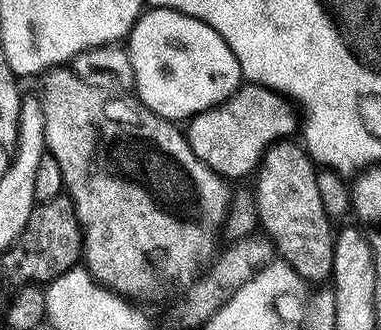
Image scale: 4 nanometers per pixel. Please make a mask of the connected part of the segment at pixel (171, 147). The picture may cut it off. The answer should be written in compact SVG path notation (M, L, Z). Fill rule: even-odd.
M66 66L54 68L42 76L43 92L41 98L43 101L43 112L45 113L45 129L43 130L43 140L47 142L47 151L57 161L57 165L61 165L61 177L63 178L63 186L65 188L66 198L70 199L75 207L75 215L79 219L79 225L83 229L83 253L81 256L82 262L85 264L86 270L90 271L92 277L108 287L110 291L114 291L116 295L122 295L131 301L139 301L135 299L163 299L170 293L171 287L181 287L180 289L187 289L199 278L201 272L216 258L217 248L220 246L219 235L221 239L221 232L224 230L227 221L227 212L231 210L231 192L229 193L227 187L228 182L222 175L217 174L213 169L209 169L209 165L202 163L200 159L195 156L193 149L187 143L186 134L182 130L179 131L174 122L170 119L162 119L159 115L154 115L150 109L144 104L140 103L138 98L131 97L131 99L106 99L104 92L98 87L89 85L85 81L81 81L81 77L77 77L74 71L68 69Z

